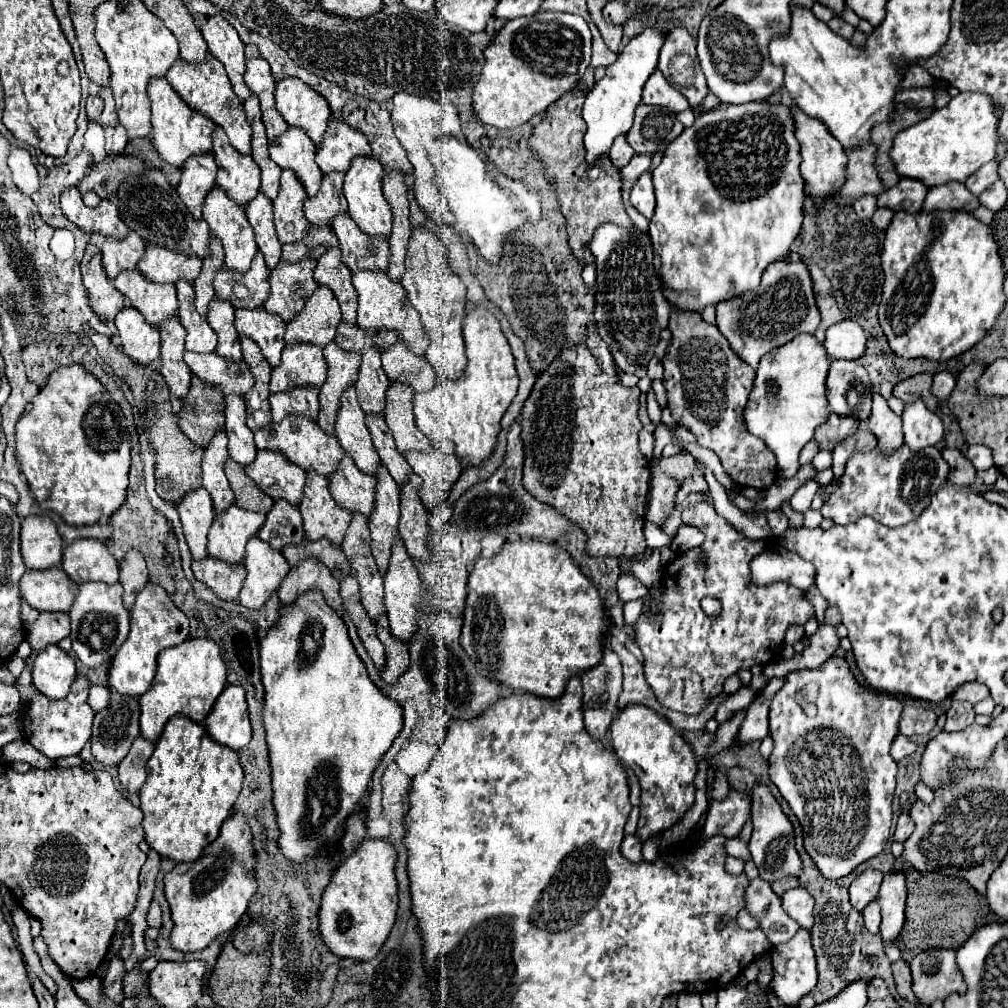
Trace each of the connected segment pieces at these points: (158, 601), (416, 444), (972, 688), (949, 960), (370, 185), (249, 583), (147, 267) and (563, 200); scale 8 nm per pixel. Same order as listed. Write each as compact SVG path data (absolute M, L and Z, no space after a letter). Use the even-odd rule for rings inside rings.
M147 584L139 594L137 602L131 608L131 630L123 646L117 650L111 668L109 668L109 686L115 688L119 694L125 696L135 696L139 698L145 690L149 690L153 678L155 678L155 668L157 668L157 654L163 648L177 646L185 642L189 636L189 622L187 616L171 602L169 594L157 586L157 584Z
M389 386L387 406L383 416L389 430L395 436L399 454L405 454L407 450L431 452L431 444L427 442L427 436L423 436L415 426L413 390L407 390L407 386Z
M967 682L965 686L959 686L953 694L951 700L967 700L971 704L977 704L979 700L985 700L989 696L987 686L979 684L979 682Z
M937 948L921 952L909 962L909 966L913 972L913 992L925 1006L935 1000L945 1000L951 992L965 986L955 962L955 950Z
M367 156L367 158L355 158L355 162L351 164L349 172L345 174L345 198L349 204L349 216L355 220L355 224L367 232L367 236L379 236L379 238L389 238L391 234L391 208L387 204L387 200L381 194L381 180L383 180L383 166L379 166L379 162L375 162L375 158Z
M257 536L247 542L245 568L247 578L239 594L239 604L249 610L259 610L291 570L283 554L271 550L271 546L267 546L267 542L259 540Z
M147 246L147 254L141 258L137 270L149 280L157 284L175 284L179 280L195 282L201 272L199 258L187 258L183 254L173 254L163 246Z
M571 92L559 98L555 106L549 106L543 122L539 122L531 136L531 148L539 156L539 160L545 164L545 170L549 172L551 180L557 186L559 204L563 210L563 216L567 218L567 234L569 234L569 246L573 254L583 264L593 264L593 254L589 250L589 242L593 238L593 230L603 222L615 222L621 226L631 226L631 220L625 212L625 206L621 202L621 176L611 166L605 164L601 168L601 174L597 180L589 180L585 176L587 164L585 162L585 148L583 136L587 125L581 116L583 106L583 94Z

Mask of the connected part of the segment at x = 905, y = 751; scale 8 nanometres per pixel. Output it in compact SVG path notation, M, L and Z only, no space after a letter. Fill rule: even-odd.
M899 734L899 738L895 738L893 742L893 750L895 750L895 758L905 758L917 750L917 744L911 742L907 736Z

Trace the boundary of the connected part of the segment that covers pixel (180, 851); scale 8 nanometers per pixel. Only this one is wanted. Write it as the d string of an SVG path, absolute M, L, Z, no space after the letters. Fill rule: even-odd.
M175 716L165 724L147 764L147 780L139 792L145 842L159 856L195 862L203 848L219 836L219 828L229 818L241 792L243 768L239 756L235 750L217 744L203 724Z

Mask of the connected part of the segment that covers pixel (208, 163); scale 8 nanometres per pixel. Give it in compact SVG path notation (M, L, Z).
M213 154L191 156L185 162L177 194L187 206L187 210L193 214L193 218L201 218L203 202L209 190L215 186L215 176L217 176L217 166Z

